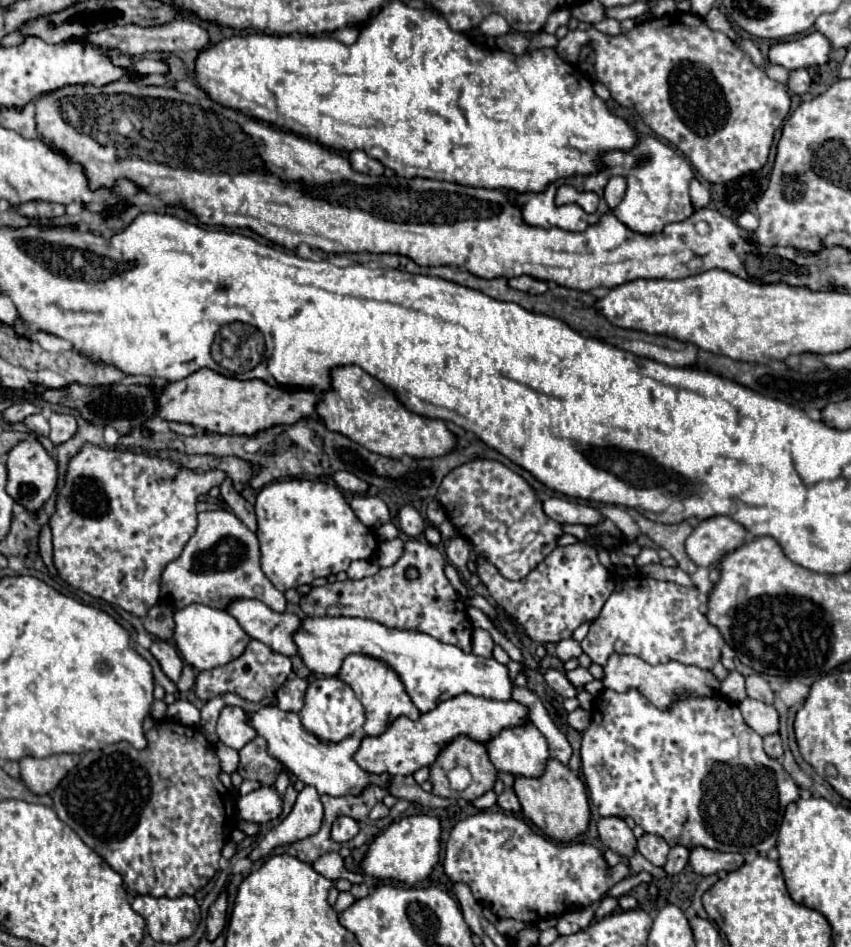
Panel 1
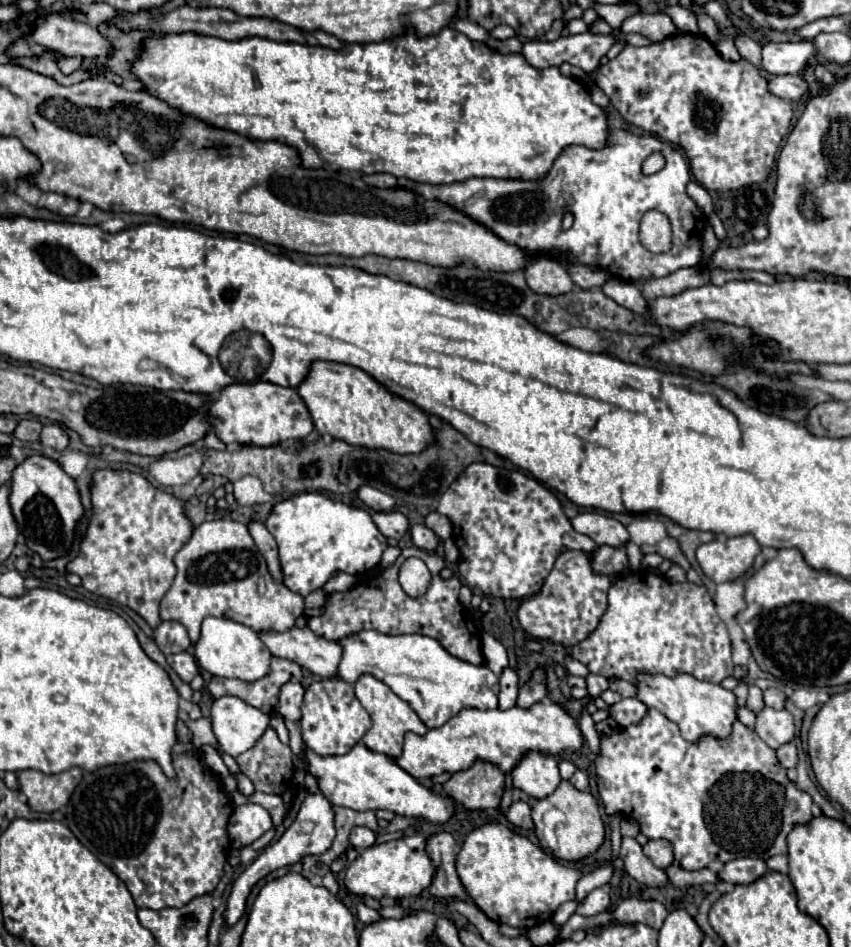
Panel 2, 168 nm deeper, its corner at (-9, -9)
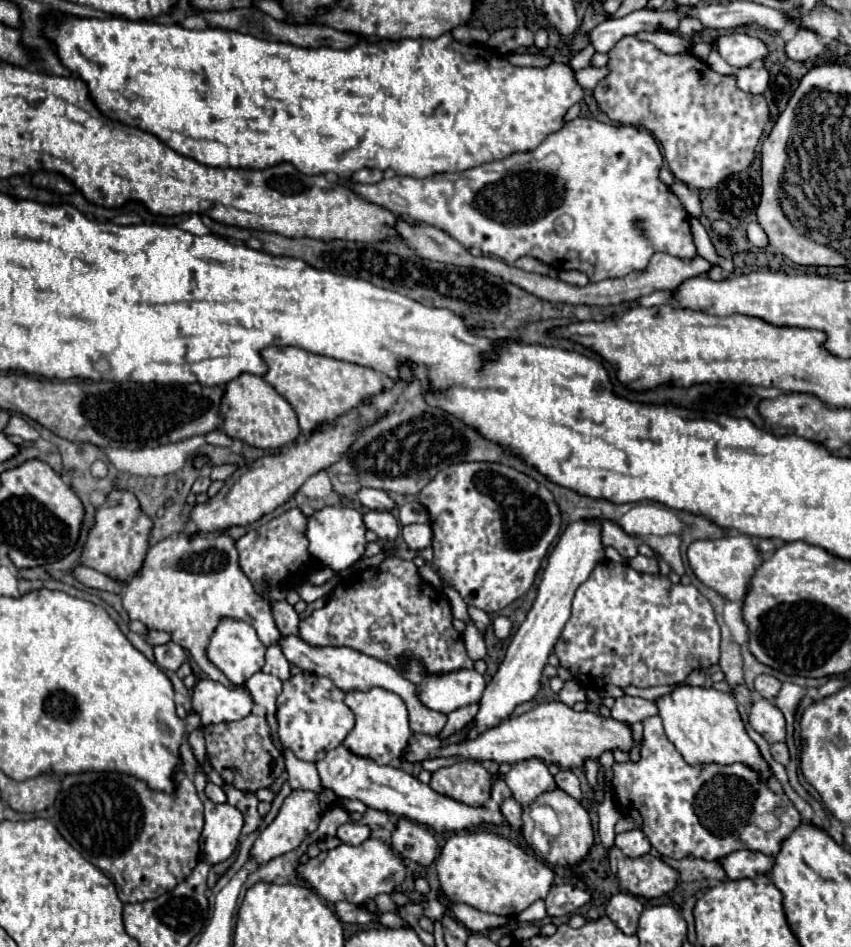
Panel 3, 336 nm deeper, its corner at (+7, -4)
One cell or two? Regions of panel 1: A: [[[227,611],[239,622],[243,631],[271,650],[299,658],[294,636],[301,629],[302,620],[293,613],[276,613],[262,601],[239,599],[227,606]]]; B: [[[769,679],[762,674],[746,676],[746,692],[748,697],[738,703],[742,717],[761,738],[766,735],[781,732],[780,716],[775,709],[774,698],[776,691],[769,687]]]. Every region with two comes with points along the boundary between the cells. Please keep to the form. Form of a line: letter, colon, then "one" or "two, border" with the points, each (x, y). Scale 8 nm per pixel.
A: one
B: two, border (748, 696), (760, 700), (772, 704)

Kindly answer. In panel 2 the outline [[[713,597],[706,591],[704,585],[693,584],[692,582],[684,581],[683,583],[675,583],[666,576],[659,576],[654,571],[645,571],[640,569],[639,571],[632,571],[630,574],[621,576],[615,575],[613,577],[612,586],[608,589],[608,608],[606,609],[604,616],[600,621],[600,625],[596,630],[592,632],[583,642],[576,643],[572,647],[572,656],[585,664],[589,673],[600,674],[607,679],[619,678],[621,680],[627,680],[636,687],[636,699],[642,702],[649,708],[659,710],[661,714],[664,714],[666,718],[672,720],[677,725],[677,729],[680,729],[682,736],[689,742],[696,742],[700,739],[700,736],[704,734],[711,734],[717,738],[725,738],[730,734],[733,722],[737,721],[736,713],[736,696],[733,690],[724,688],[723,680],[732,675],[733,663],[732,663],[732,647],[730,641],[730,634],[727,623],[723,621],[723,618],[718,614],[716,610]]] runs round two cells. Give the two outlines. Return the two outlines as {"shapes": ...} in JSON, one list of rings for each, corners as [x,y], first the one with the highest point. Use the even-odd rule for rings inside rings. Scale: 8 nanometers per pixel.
{"shapes":[[[[640,569],[639,571],[632,571],[630,574],[621,576],[615,575],[613,577],[612,586],[608,589],[608,608],[606,609],[604,616],[600,621],[600,625],[596,630],[592,632],[583,642],[576,643],[572,647],[572,656],[585,664],[589,673],[600,674],[607,679],[619,678],[621,680],[627,680],[627,682],[635,683],[635,676],[637,673],[650,673],[650,674],[664,674],[665,676],[673,677],[681,673],[692,674],[697,680],[706,682],[712,682],[715,684],[722,684],[723,680],[732,675],[733,663],[732,663],[732,647],[730,641],[730,634],[727,623],[723,621],[723,618],[718,614],[716,610],[713,597],[706,591],[704,585],[693,584],[692,582],[684,581],[683,583],[675,583],[666,576],[659,576],[654,571],[645,571]]],[[[637,673],[634,685],[636,699],[649,708],[659,710],[666,718],[675,722],[683,738],[689,742],[698,741],[704,734],[711,734],[717,738],[728,737],[733,722],[737,721],[734,691],[724,688],[722,684],[697,680],[688,673],[673,677],[664,674]]]]}

